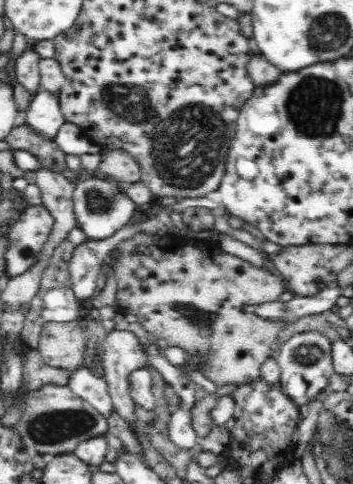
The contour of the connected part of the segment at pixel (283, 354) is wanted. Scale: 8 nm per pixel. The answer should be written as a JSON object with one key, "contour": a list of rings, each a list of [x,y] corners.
{"contour":[[[319,330],[299,332],[299,334],[289,338],[287,342],[282,344],[279,358],[277,358],[278,366],[281,368],[279,380],[281,388],[287,390],[287,386],[293,384],[293,380],[297,380],[297,376],[299,376],[307,386],[307,390],[305,390],[307,398],[317,396],[324,391],[331,376],[336,374],[332,356],[333,344],[331,338],[327,338]]]}

